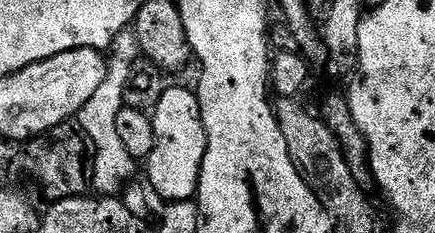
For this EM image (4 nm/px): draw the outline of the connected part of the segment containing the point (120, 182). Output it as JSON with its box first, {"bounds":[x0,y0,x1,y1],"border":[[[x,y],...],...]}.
{"bounds":[77,60,137,195],"border":[[[112,60],[107,66],[105,83],[101,83],[101,87],[97,87],[93,99],[89,99],[89,103],[85,103],[85,107],[81,107],[81,111],[77,115],[81,127],[85,127],[85,131],[89,131],[89,139],[93,139],[93,147],[95,148],[93,189],[99,195],[122,194],[129,179],[136,176],[134,173],[137,161],[125,149],[124,144],[121,143],[120,133],[117,132],[117,115],[120,115],[124,109],[123,88],[129,79],[130,70],[130,60]]]}

